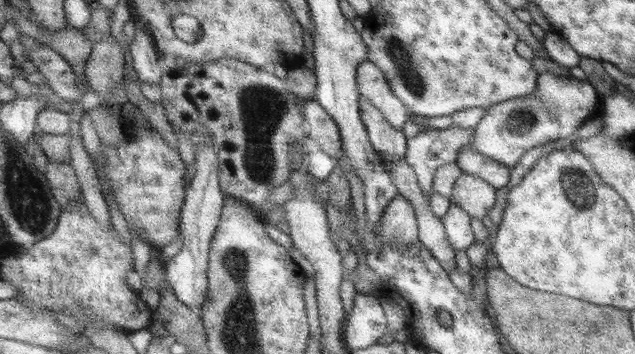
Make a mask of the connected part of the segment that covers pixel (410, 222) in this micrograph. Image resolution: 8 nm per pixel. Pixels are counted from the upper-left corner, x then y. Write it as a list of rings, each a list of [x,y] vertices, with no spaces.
[[[400,195],[387,207],[380,226],[380,236],[394,246],[415,246],[419,242],[418,212],[408,198]]]

